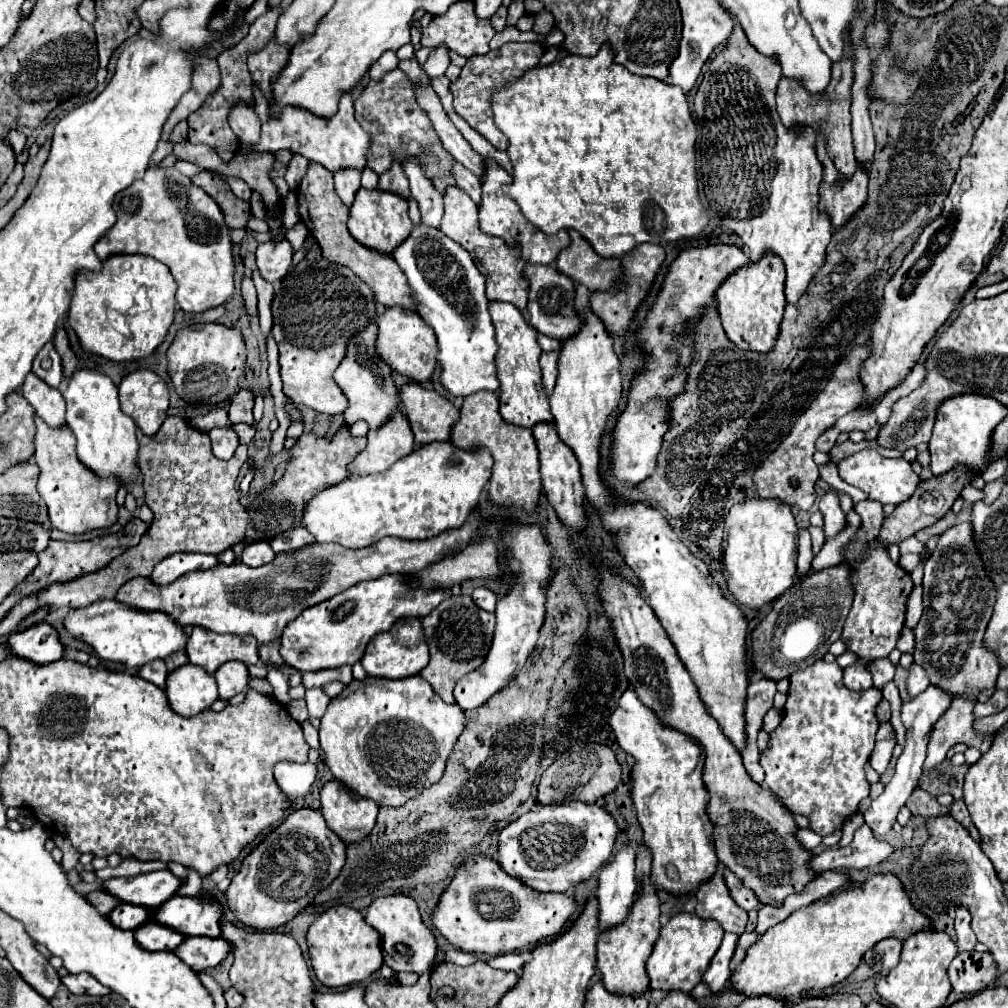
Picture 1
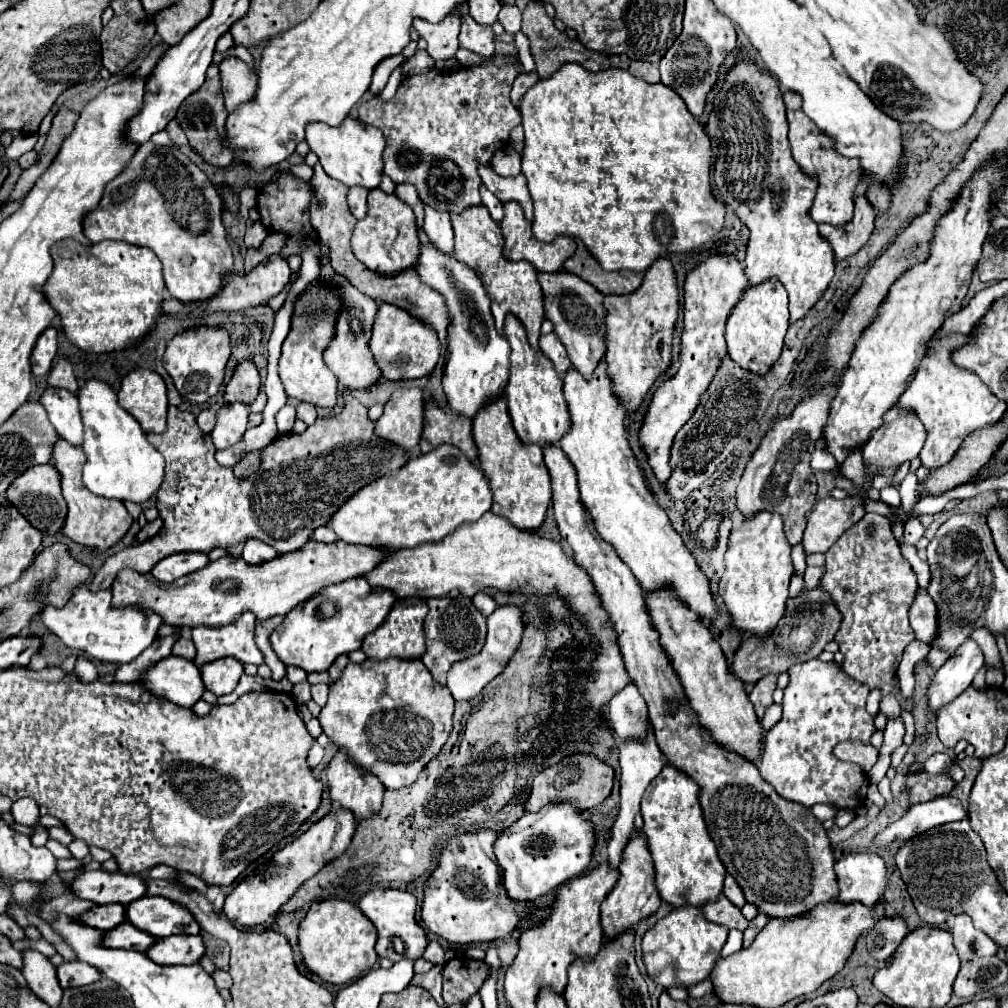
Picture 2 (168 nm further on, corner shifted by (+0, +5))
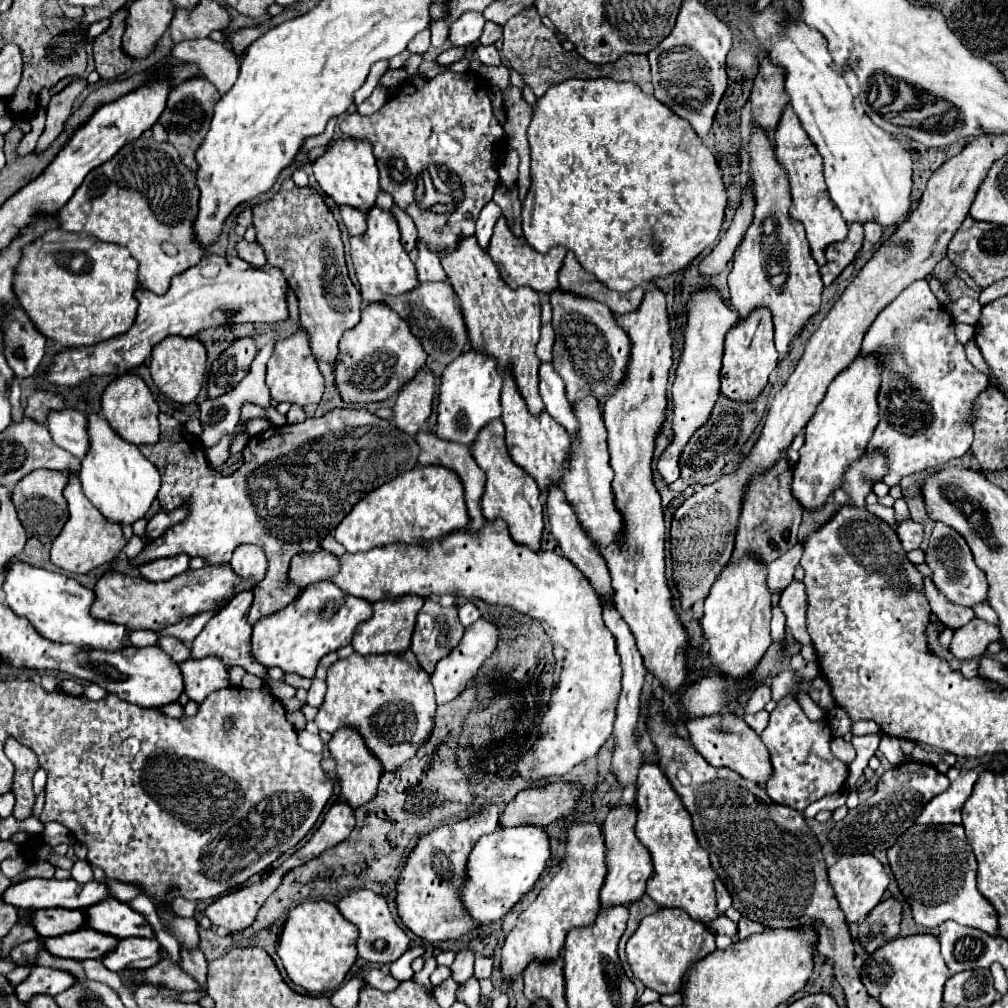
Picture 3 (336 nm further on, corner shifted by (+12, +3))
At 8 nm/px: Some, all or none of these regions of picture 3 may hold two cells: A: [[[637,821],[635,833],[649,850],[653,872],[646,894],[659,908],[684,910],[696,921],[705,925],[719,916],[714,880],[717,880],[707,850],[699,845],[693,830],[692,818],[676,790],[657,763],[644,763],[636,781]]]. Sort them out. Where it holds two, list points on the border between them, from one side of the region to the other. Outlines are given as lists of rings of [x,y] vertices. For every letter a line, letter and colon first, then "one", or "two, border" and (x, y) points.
A: one

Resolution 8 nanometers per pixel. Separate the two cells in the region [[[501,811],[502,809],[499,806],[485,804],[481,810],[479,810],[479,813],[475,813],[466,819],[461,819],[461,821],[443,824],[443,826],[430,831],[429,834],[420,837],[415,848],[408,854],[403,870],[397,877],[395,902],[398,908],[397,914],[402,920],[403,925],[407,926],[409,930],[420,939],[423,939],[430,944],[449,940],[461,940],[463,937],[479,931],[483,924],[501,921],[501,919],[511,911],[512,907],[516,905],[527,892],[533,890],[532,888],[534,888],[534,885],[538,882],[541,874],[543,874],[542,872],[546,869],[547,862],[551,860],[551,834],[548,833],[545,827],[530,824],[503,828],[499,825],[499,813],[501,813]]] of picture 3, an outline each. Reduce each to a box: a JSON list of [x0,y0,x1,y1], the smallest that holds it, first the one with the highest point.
[[395,804,499,943],[460,824,551,925]]

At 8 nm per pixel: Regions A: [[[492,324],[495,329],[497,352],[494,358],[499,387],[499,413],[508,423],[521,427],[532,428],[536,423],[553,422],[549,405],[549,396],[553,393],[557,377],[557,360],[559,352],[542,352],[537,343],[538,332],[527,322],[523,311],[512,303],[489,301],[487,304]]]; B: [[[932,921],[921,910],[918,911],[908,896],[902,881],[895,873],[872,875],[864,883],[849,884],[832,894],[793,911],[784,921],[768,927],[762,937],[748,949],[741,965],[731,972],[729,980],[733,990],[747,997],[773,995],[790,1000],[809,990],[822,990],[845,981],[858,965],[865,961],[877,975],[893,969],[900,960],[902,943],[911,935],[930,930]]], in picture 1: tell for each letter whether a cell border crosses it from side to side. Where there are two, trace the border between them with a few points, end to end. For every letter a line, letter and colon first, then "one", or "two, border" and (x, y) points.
A: two, border (542, 352), (538, 357), (540, 385), (548, 396)
B: two, border (902, 942), (891, 936), (882, 938), (863, 955), (863, 960)

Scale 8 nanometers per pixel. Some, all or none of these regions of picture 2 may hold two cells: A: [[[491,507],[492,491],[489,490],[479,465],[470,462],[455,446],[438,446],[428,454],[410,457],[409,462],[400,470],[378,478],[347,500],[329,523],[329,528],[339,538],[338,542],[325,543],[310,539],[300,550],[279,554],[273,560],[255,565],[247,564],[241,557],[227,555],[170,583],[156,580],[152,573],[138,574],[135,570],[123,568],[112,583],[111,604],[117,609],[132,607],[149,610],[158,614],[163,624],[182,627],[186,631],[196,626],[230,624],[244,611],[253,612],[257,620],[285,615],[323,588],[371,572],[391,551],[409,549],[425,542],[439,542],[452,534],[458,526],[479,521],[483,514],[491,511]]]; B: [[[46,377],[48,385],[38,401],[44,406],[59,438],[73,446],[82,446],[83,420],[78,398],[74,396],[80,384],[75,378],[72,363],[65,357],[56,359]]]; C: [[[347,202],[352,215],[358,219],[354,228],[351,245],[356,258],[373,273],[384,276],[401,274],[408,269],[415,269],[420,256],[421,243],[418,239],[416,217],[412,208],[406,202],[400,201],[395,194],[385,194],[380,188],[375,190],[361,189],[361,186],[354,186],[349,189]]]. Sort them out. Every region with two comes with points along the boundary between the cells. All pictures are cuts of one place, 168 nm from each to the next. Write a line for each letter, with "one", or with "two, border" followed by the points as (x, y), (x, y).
A: two, border (339, 541), (342, 540), (348, 544), (363, 544), (373, 548), (387, 548), (390, 551)
B: two, border (47, 387), (65, 388), (73, 394)
C: two, border (369, 191), (366, 196), (367, 212), (359, 220)

